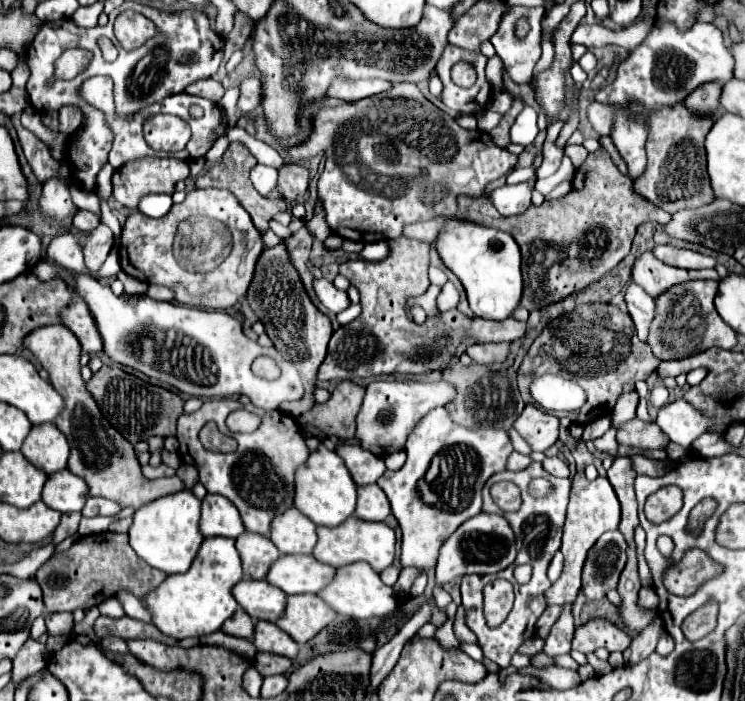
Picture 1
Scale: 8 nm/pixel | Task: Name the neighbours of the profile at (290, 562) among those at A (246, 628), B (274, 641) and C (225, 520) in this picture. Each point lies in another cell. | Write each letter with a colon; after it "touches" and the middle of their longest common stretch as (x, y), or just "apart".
A: apart
B: apart
C: apart

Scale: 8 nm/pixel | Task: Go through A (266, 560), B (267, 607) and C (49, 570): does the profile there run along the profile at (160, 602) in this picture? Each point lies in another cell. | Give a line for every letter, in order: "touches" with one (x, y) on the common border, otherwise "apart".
A: touches (240, 558)
B: touches (232, 593)
C: touches (154, 587)

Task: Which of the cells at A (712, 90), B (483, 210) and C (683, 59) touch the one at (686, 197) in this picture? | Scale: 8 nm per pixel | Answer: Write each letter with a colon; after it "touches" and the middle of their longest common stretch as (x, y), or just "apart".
A: touches (695, 116)
B: touches (648, 200)
C: touches (647, 136)

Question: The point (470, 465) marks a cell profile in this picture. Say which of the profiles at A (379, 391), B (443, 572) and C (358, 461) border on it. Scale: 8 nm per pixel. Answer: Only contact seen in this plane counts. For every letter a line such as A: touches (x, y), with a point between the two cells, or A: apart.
A: touches (419, 422)
B: touches (453, 532)
C: touches (381, 474)

